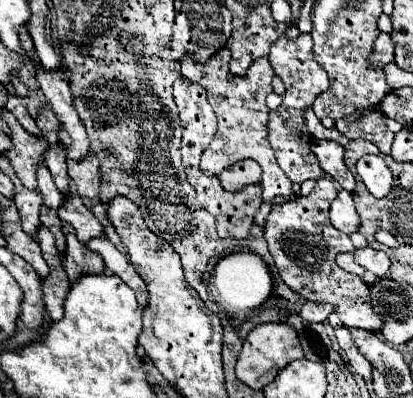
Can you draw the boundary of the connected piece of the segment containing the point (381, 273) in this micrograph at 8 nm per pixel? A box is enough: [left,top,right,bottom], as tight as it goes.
[354,247,390,279]

